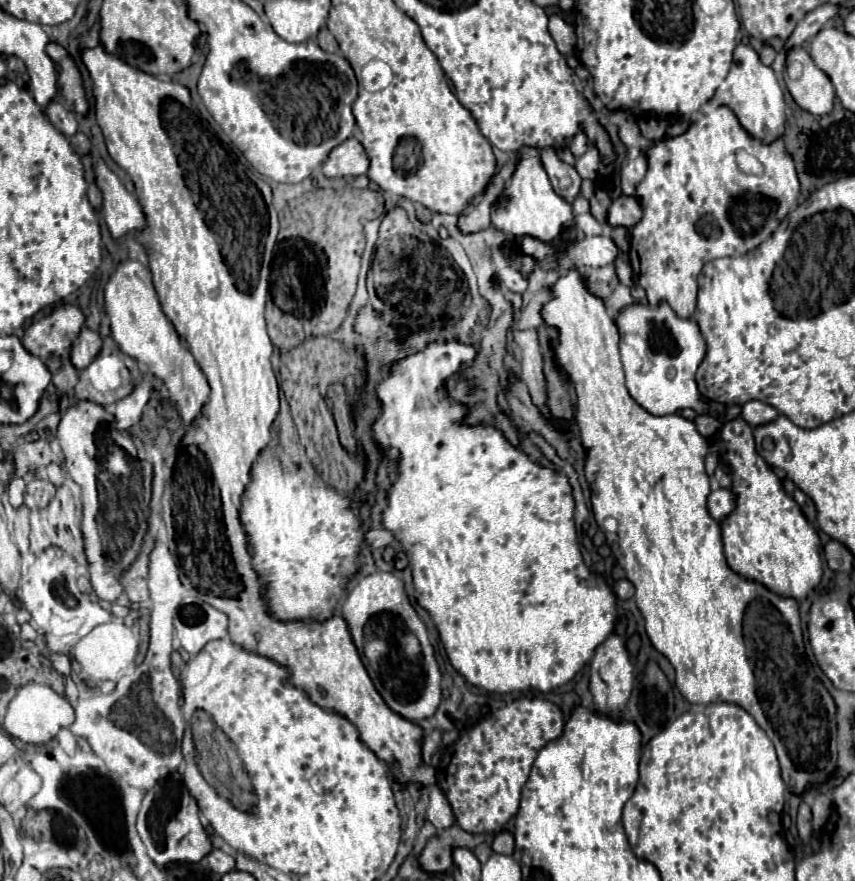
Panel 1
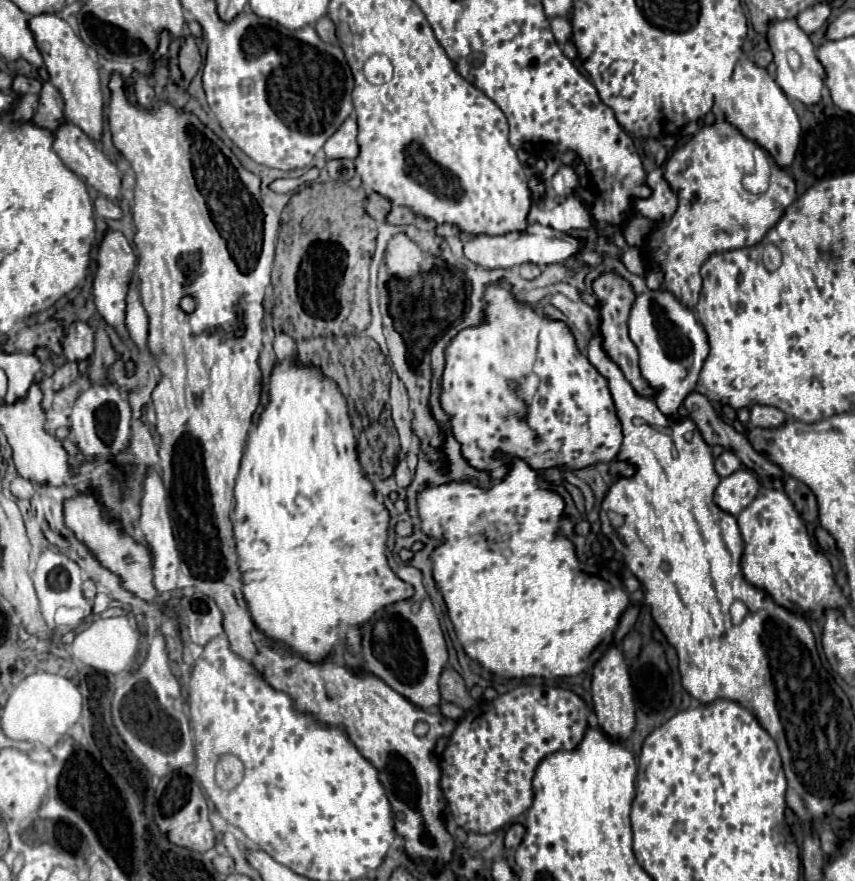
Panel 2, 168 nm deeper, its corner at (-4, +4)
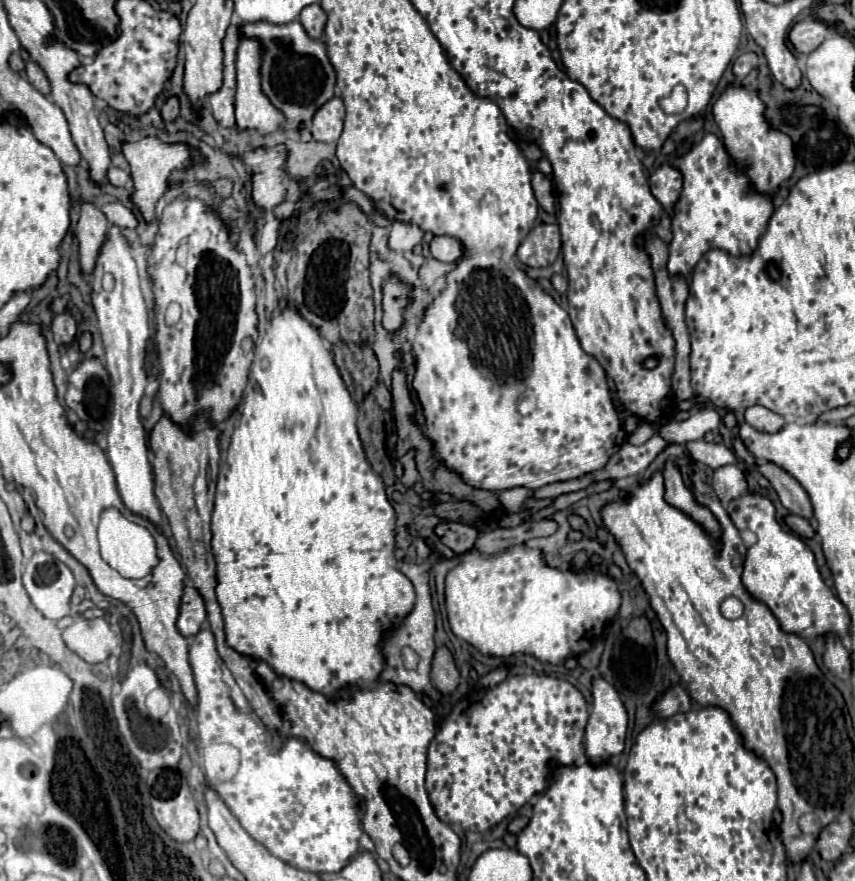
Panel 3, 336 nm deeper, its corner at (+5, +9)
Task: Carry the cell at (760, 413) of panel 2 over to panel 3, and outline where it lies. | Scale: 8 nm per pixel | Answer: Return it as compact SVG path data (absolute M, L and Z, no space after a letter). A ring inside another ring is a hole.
M752 406L752 408L748 408L746 414L744 414L744 420L746 420L752 428L756 428L756 430L760 430L760 432L768 432L768 434L778 432L778 430L786 424L782 416L774 414L772 410L768 410L768 408L764 408L764 406Z

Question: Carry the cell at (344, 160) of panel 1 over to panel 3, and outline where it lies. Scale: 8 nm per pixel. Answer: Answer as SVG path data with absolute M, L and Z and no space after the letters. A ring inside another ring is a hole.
M334 96L324 106L320 106L318 112L314 114L310 124L312 138L332 144L340 138L342 124L344 124L344 104L342 104L342 98Z

